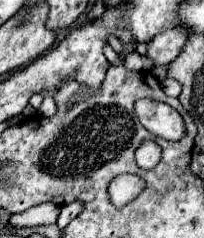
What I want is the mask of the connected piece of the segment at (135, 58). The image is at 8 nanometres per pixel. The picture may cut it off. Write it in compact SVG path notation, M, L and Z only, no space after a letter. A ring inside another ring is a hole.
M138 52L129 54L125 59L125 66L129 70L141 72L149 71L152 68L152 62L144 55L140 55Z

